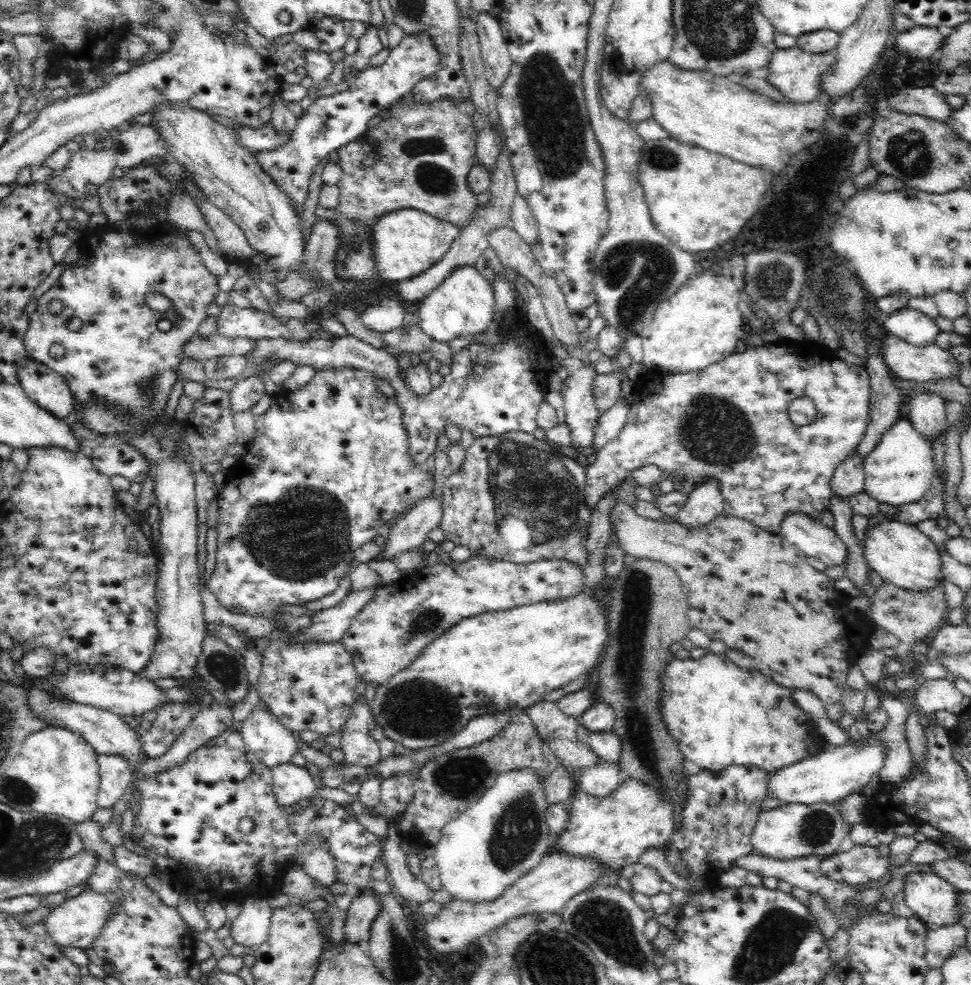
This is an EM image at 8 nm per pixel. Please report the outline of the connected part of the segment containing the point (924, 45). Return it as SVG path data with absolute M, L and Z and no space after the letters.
M916 25L914 28L896 34L894 50L914 58L928 58L940 50L942 36L935 27Z

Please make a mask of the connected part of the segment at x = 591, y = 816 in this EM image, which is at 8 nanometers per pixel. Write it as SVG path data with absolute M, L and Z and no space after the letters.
M624 777L623 781L604 796L588 794L578 786L572 789L568 800L569 822L558 836L558 851L568 851L576 855L592 855L612 873L621 872L624 865L636 863L642 851L648 846L662 847L674 830L674 803L664 797L664 791L652 787L636 777Z

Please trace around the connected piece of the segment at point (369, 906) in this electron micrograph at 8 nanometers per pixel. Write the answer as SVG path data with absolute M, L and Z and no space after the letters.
M363 892L358 896L344 914L342 930L343 942L346 945L360 945L361 942L369 943L369 931L374 918L380 912L378 896L371 892Z

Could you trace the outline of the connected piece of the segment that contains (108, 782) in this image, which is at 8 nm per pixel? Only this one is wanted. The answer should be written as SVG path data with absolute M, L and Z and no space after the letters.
M99 755L100 784L97 803L100 807L110 807L121 798L130 778L132 778L132 762L122 755Z

